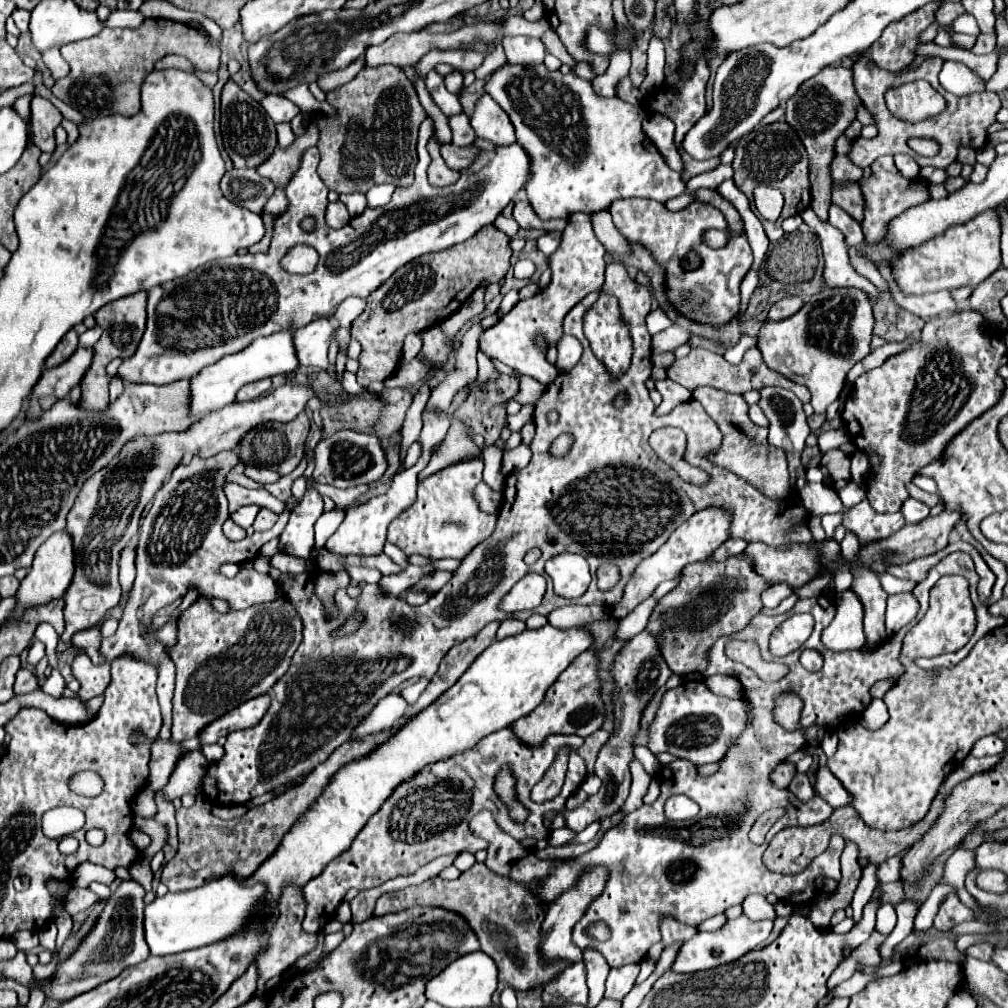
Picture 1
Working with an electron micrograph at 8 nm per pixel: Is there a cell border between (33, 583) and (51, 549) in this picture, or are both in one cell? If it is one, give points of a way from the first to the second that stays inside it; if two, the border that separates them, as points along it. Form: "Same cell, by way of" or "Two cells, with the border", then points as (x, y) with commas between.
Same cell, by way of (52, 569)

